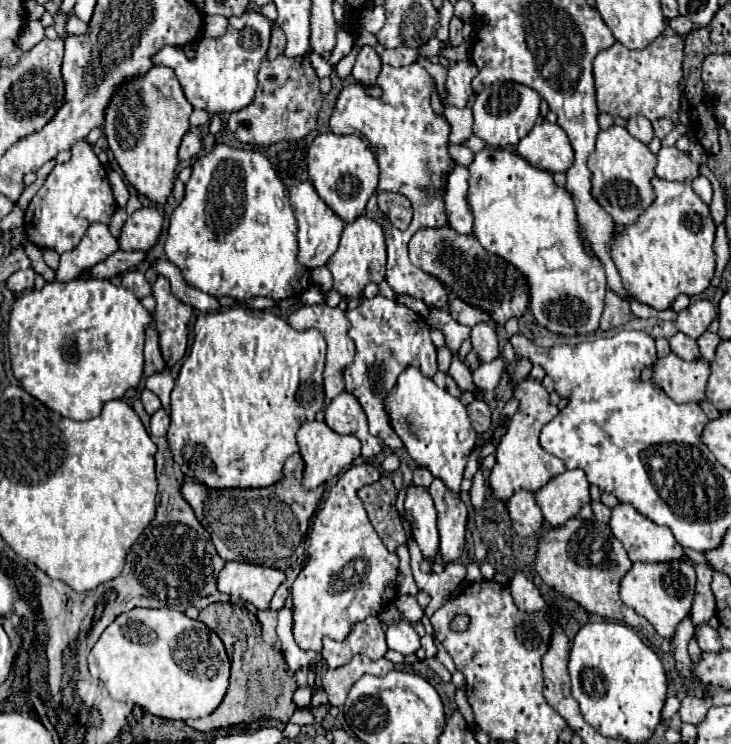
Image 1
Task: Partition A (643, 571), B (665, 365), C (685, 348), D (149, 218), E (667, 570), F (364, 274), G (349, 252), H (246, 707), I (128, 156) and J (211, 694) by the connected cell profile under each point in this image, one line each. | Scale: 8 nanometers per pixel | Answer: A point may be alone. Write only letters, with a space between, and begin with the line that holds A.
A E
B
C
D
F G
H
I
J

